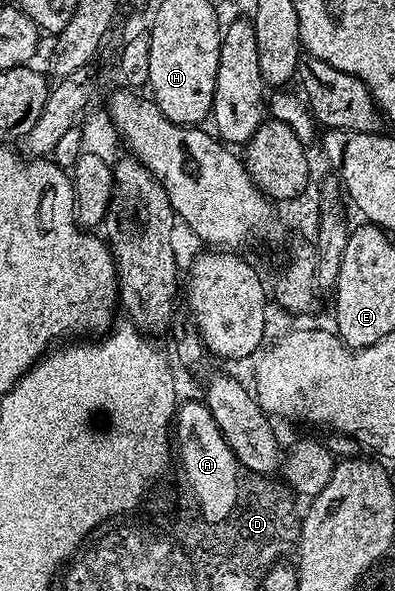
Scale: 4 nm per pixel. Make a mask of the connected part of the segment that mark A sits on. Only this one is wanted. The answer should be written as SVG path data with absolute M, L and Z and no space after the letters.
M182 400L178 404L175 420L171 426L171 441L175 446L175 457L184 461L186 477L191 479L207 517L211 519L223 517L233 503L235 451L227 447L227 439L223 439L221 428L215 423L204 400Z

